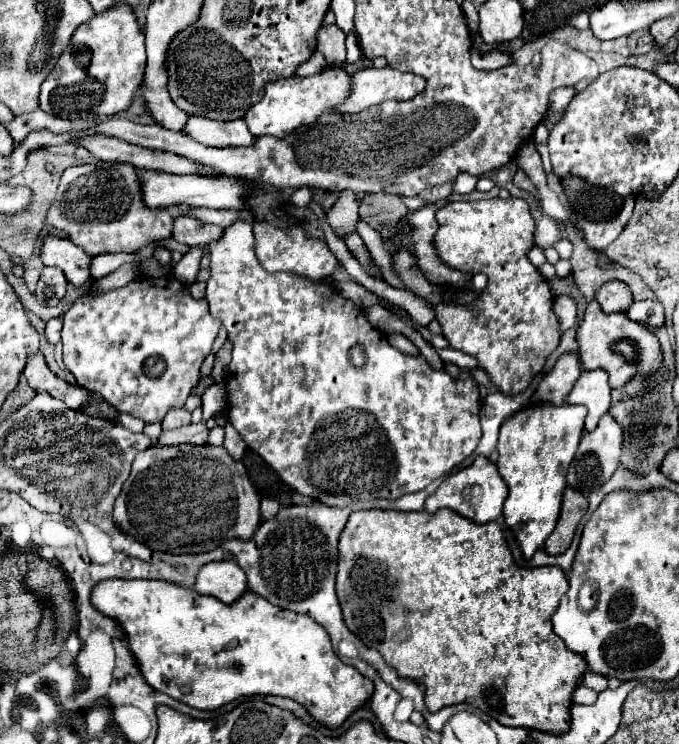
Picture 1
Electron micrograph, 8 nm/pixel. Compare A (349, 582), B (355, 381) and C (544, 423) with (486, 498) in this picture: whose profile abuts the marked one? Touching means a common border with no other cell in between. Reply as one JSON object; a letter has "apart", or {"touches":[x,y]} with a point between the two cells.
{"A":{"touches":[460,515]},"B":{"touches":[454,469]},"C":{"touches":[504,483]}}

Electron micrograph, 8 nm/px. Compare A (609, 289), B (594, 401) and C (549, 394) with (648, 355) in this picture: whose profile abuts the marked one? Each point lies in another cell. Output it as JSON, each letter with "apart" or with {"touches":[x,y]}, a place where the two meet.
{"A":{"touches":[605,311]},"B":{"touches":[602,369]},"C":{"touches":[580,360]}}

